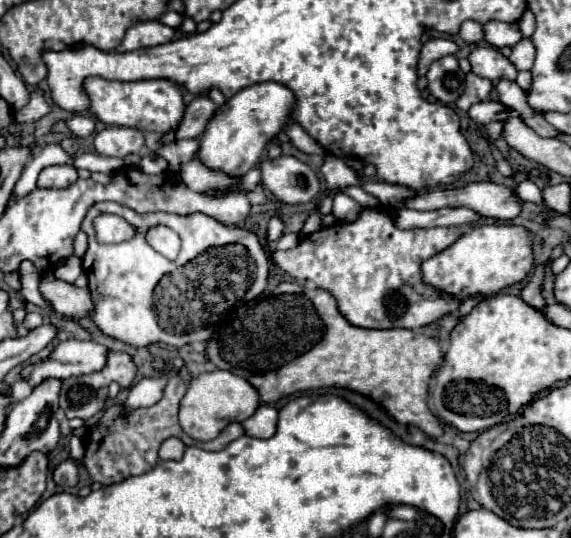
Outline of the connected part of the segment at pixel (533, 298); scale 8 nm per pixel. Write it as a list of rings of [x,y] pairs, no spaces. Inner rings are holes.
[[[540,264],[540,266],[536,266],[536,268],[534,268],[532,282],[527,284],[519,294],[520,298],[524,300],[524,302],[536,309],[540,309],[546,306],[541,289],[542,278],[544,278],[544,264]]]

